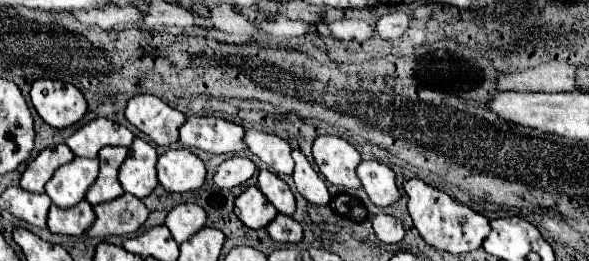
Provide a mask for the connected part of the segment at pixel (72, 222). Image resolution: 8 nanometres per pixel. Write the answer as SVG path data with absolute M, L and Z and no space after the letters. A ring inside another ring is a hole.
M88 201L80 203L72 209L60 209L56 205L50 207L48 213L48 229L60 235L82 235L94 223L96 215Z

